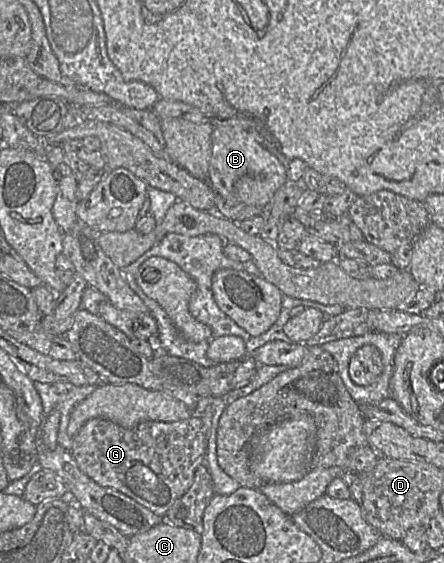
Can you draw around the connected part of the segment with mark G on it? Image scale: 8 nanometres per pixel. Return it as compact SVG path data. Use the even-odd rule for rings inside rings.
M97 417L88 420L72 439L71 453L79 469L97 484L115 489L164 517L174 502L189 490L197 468L205 465L208 441L200 418L191 417L178 422L146 421L134 428L123 428L108 419Z

